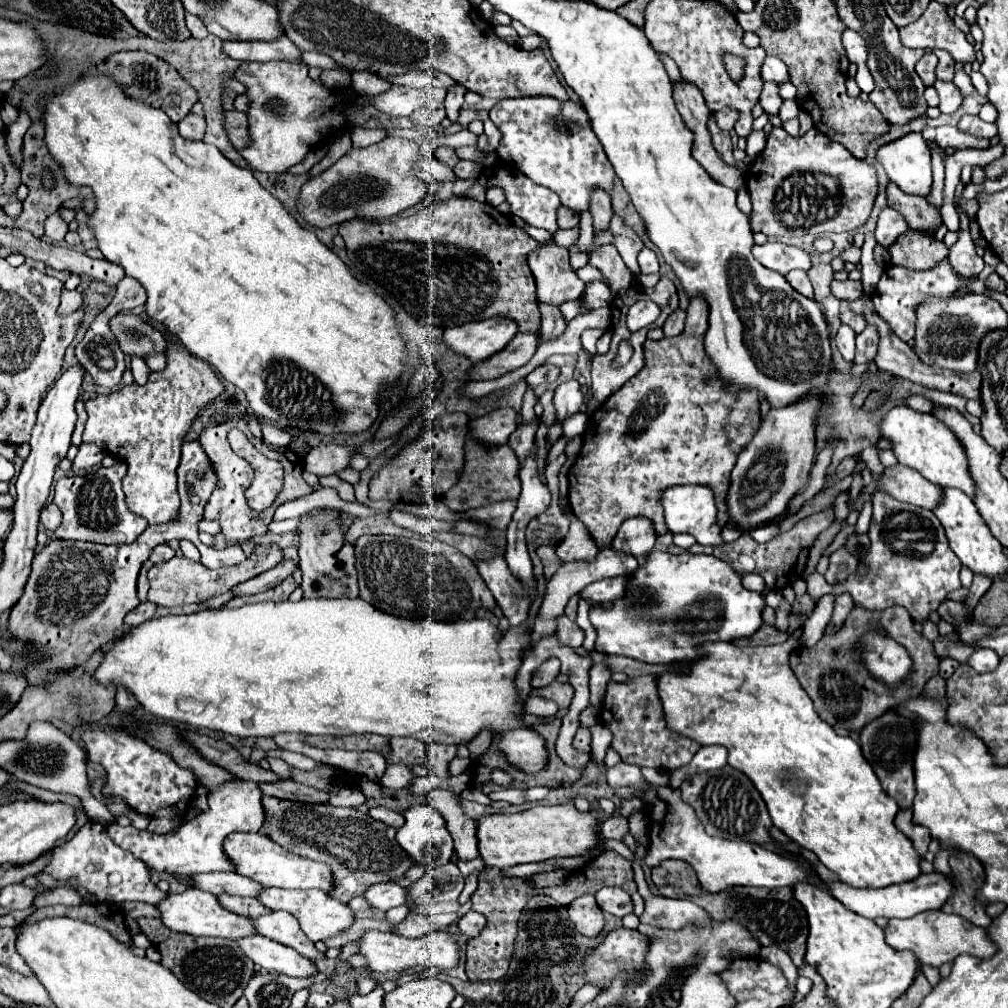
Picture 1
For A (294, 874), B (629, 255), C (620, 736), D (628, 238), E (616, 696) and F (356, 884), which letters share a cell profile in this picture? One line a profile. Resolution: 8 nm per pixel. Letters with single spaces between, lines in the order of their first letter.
A
B D
C E
F

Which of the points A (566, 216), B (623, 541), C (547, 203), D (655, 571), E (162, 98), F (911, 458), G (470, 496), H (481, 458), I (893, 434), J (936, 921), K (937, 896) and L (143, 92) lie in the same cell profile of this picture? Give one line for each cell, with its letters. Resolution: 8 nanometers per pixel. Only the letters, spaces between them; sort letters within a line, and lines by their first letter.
A
B
C
D
E L
F I
G H
J
K

